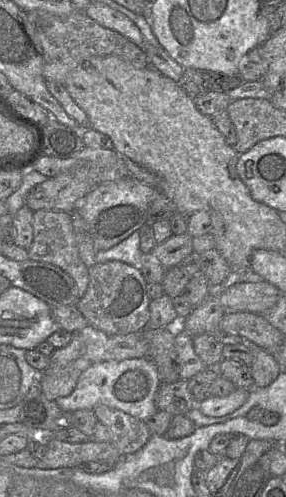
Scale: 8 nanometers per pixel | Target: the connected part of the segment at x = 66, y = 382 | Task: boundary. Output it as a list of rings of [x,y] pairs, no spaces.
[[[90,325],[73,332],[70,343],[55,349],[46,370],[39,373],[40,388],[49,400],[69,396],[76,388],[80,375],[95,363],[104,361],[122,361],[127,359],[148,358],[149,343],[142,333],[127,335],[109,335]]]

